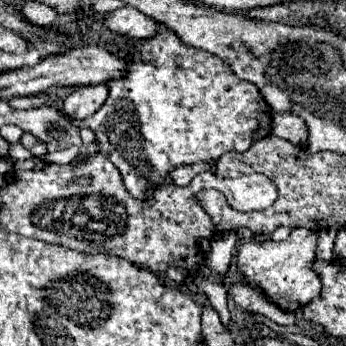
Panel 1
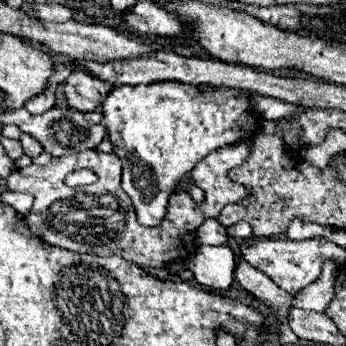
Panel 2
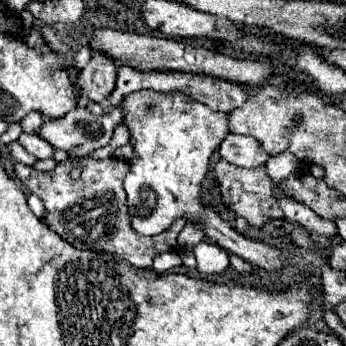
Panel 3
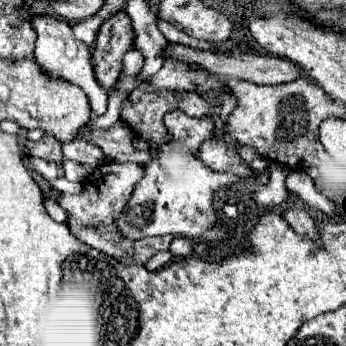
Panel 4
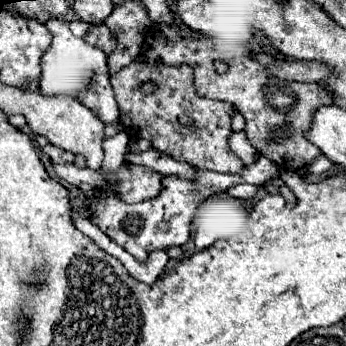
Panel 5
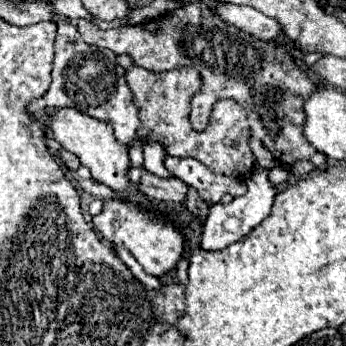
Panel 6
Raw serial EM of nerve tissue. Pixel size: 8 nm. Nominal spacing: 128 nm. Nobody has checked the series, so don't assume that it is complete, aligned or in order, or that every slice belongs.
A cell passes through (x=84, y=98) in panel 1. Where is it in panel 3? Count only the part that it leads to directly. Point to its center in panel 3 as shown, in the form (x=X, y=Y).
(x=97, y=82)

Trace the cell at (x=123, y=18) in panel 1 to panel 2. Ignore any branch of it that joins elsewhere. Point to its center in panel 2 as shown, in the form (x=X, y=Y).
(x=147, y=19)

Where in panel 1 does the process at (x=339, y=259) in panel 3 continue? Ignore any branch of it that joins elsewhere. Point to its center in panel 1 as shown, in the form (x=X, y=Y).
(x=282, y=270)

